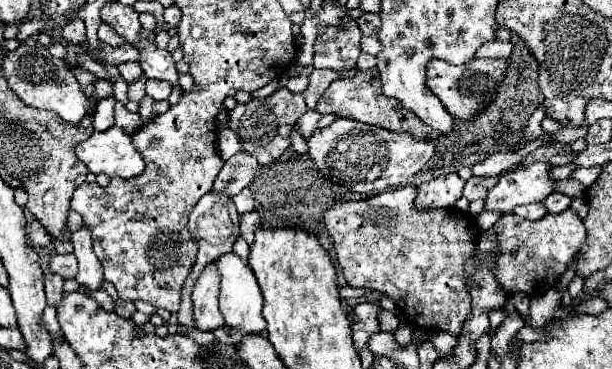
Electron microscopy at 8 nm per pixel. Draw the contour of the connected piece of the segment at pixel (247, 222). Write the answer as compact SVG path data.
M251 211L251 213L245 213L243 217L241 217L241 237L251 245L251 241L253 241L253 231L255 229L259 229L261 227L261 223L259 223L259 215L255 213L255 211Z

